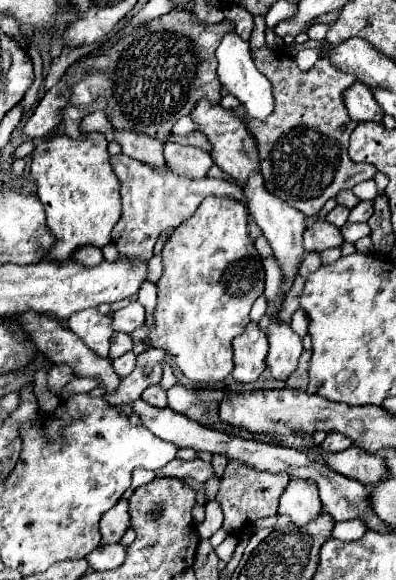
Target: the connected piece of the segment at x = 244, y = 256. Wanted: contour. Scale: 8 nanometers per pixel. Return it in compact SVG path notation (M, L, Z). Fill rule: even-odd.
M206 197L200 209L172 233L172 239L164 245L162 259L164 275L158 281L154 327L148 329L142 325L130 333L132 339L150 339L152 347L160 345L190 381L214 383L226 379L232 373L232 339L246 329L252 303L264 291L262 261L248 237L248 209L232 199Z

